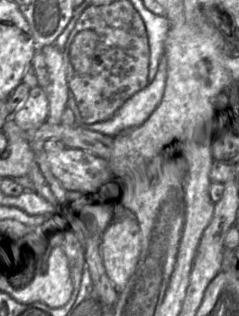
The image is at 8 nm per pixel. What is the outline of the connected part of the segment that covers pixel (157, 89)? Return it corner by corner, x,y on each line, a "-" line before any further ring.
163,55
156,76
145,88
131,96
107,121
96,122
85,128
116,136
143,124
162,99
167,77
167,61

